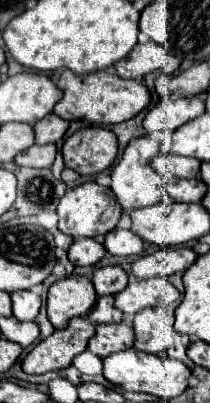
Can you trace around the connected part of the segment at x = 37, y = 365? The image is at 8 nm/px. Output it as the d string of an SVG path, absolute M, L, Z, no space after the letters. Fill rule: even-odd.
M85 318L69 320L65 330L55 330L49 338L41 340L23 360L25 374L45 374L71 366L73 358L87 350L95 326Z

